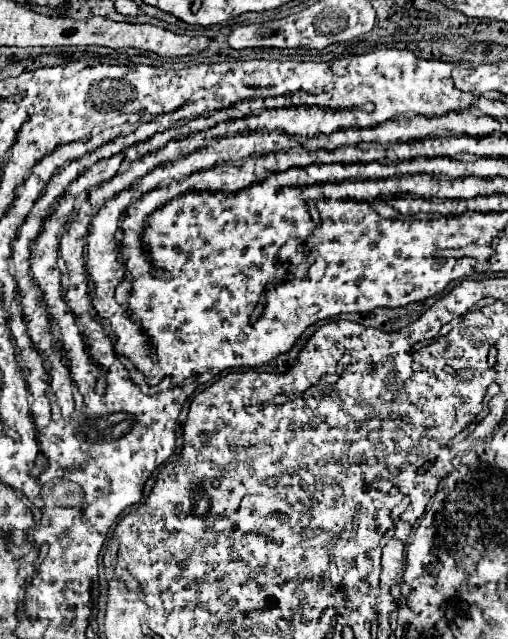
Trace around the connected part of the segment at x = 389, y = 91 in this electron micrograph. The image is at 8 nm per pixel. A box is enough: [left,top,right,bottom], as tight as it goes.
[323,50,461,116]

